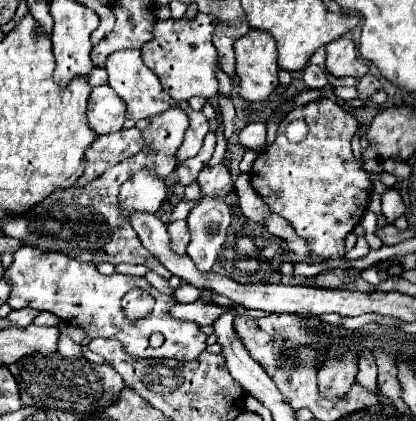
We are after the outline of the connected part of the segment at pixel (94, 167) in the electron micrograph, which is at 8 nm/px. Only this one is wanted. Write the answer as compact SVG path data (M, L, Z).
M137 128L119 130L113 134L97 136L97 140L85 152L85 172L75 186L87 186L91 180L101 176L105 168L123 162L125 158L137 154L143 148L143 136Z

